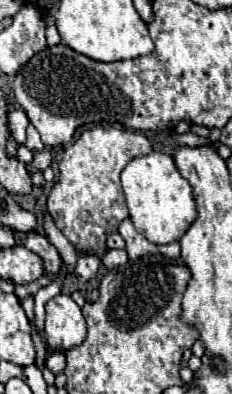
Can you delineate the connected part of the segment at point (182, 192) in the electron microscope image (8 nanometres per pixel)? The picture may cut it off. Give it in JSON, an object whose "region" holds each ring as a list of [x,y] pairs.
{"region":[[[151,152],[133,158],[121,172],[121,184],[135,228],[153,244],[169,244],[179,240],[197,218],[191,184],[181,176],[175,160],[165,152]]]}

